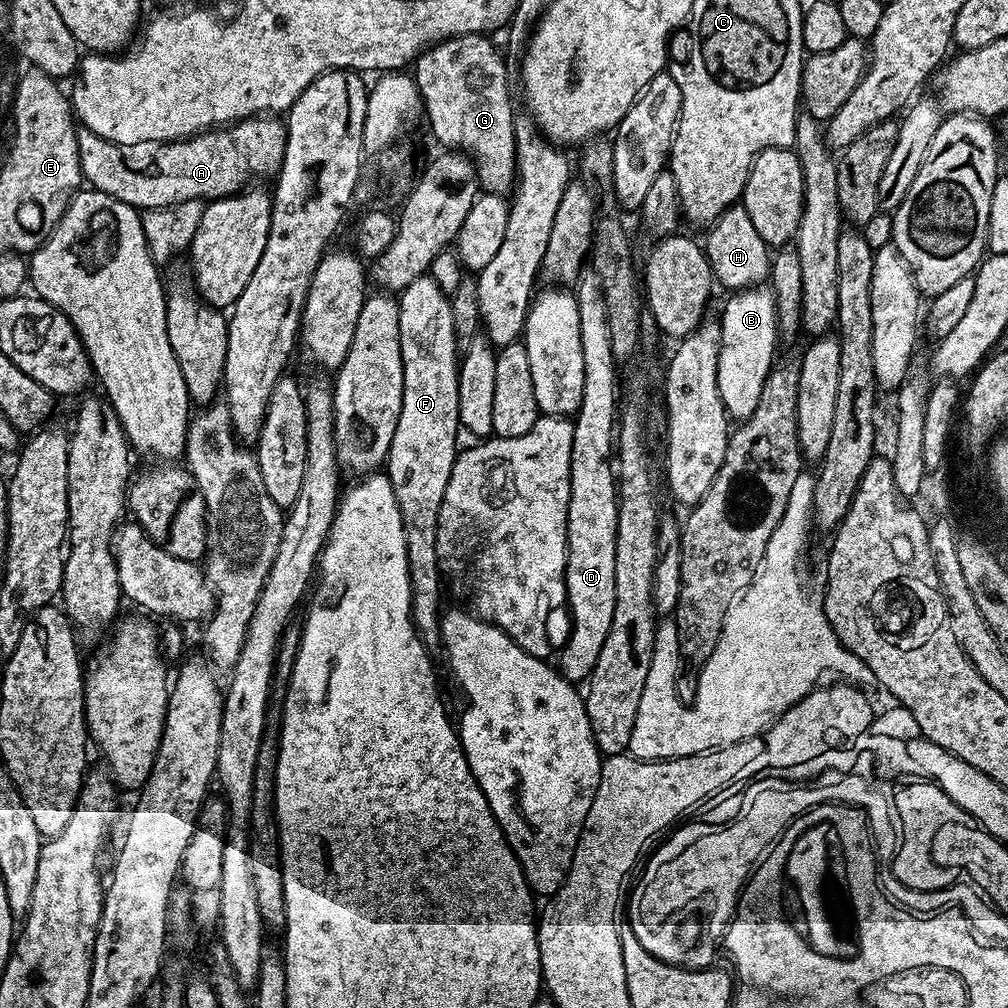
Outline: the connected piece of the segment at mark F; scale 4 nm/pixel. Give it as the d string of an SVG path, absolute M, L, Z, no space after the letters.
M430 274L414 278L410 286L406 286L399 293L398 303L398 334L402 346L402 366L404 367L404 389L402 390L402 414L398 414L398 426L394 426L394 442L390 442L388 459L386 461L386 475L390 486L394 486L394 498L398 502L398 514L402 514L402 530L406 530L406 558L411 562L429 560L435 562L438 558L438 510L442 510L442 494L446 494L446 482L450 482L452 467L458 455L456 435L461 435L460 415L458 414L458 353L454 338L454 318L452 317L452 301L442 290L438 290L438 282Z

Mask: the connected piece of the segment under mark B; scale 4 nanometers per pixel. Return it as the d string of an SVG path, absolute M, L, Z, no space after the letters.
M757 286L750 289L741 289L740 291L733 293L731 296L733 297L724 304L724 313L722 313L721 316L718 316L718 323L720 325L720 349L718 350L718 394L722 400L722 406L725 411L728 412L729 417L731 417L733 421L743 422L750 418L750 414L754 414L754 406L758 406L758 397L762 395L762 386L766 382L768 371L771 370L774 363L774 357L772 357L772 355L776 352L776 340L778 341L777 320L774 295L769 287Z

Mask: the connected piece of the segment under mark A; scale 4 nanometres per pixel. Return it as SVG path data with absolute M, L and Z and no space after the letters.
M261 114L251 120L241 120L219 130L200 132L183 140L170 140L159 144L115 144L90 129L80 126L76 129L78 154L80 155L80 175L88 180L97 192L105 192L137 210L149 208L169 208L187 200L211 202L223 196L235 196L255 176L275 177L284 161L288 130L283 119L272 114Z

